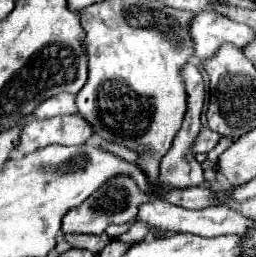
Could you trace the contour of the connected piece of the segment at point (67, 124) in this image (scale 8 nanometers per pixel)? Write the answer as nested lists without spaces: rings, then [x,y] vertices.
[[[80,114],[56,116],[50,120],[32,118],[26,122],[26,126],[22,130],[16,152],[30,154],[30,152],[36,152],[50,144],[66,144],[66,146],[84,144],[92,134],[94,134],[94,130]]]

